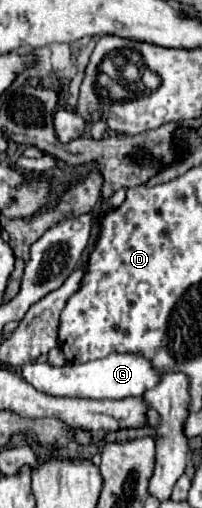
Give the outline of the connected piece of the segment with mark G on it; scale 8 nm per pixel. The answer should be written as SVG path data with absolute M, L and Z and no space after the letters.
M109 354L107 358L93 360L87 364L65 364L61 368L53 368L45 364L23 364L23 378L37 388L39 392L51 396L73 396L73 398L95 398L95 400L121 400L129 396L143 396L145 390L157 386L161 382L161 374L153 368L151 360L143 354Z

